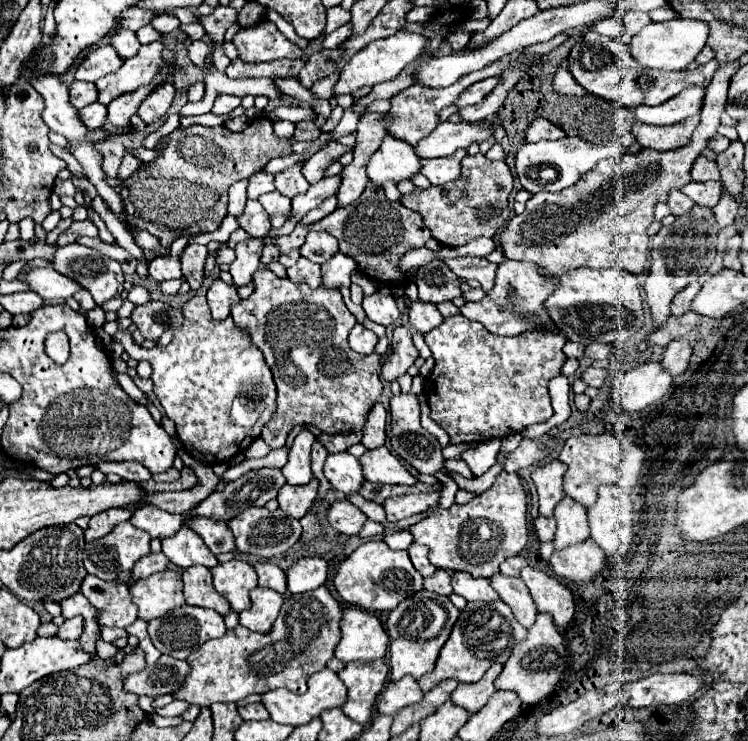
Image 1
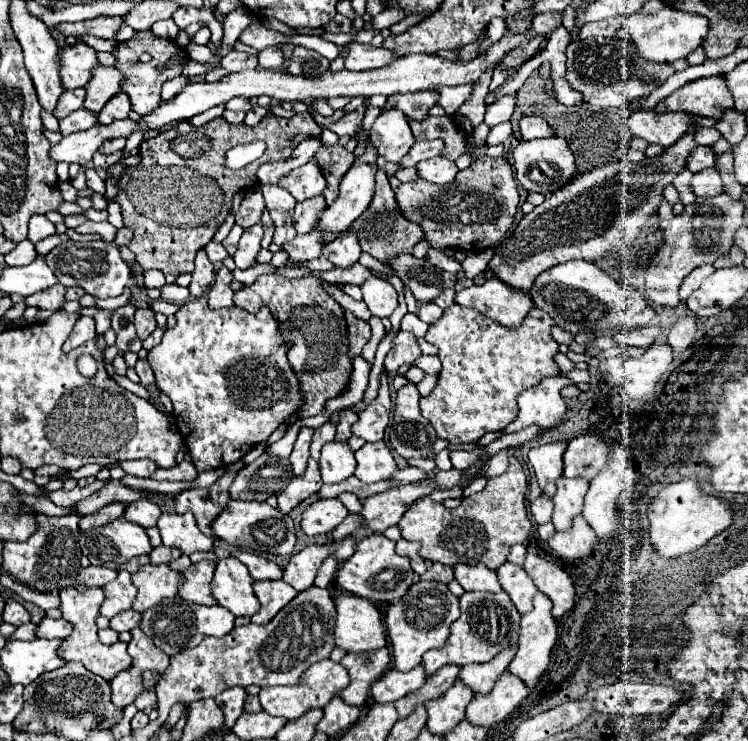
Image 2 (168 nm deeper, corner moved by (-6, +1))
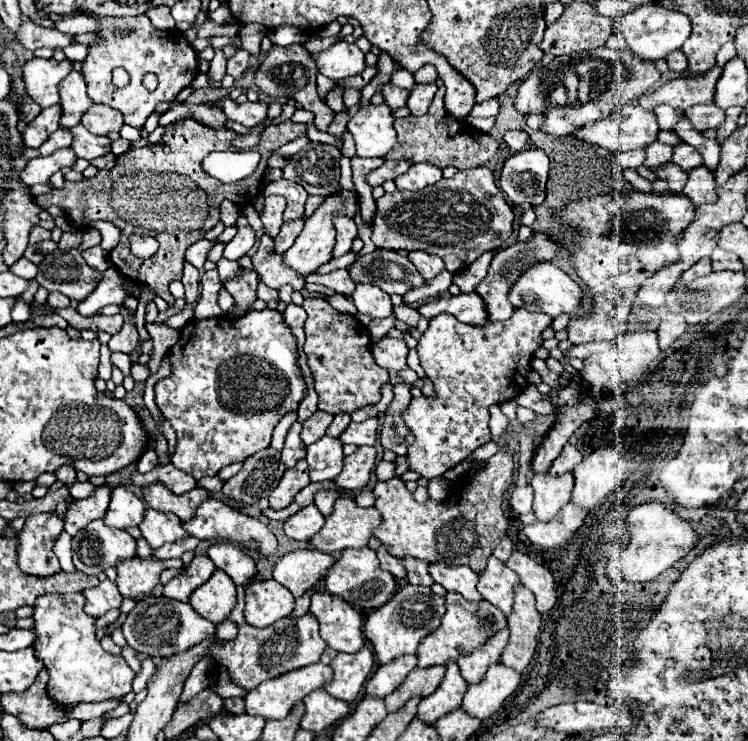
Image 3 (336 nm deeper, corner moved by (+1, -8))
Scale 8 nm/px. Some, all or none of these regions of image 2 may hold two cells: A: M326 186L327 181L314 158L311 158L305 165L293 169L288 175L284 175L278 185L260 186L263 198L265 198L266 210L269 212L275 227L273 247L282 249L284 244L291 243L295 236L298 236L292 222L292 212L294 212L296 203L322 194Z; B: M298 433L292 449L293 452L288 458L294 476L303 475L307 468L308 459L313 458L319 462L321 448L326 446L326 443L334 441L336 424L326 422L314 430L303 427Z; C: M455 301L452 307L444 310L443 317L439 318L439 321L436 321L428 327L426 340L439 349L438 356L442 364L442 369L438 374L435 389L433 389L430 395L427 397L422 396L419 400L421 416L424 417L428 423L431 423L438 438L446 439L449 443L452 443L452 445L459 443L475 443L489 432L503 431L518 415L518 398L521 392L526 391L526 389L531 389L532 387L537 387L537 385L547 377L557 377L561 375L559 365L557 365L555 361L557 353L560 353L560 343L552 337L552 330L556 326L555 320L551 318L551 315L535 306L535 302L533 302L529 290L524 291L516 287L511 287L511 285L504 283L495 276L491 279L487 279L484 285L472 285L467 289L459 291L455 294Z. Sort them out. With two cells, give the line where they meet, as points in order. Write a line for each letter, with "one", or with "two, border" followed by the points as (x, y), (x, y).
A: two, border (278, 186), (284, 188), (298, 201)
B: two, border (314, 430), (309, 443), (310, 457)
C: two, border (456, 302), (478, 310), (488, 318), (509, 328), (518, 327), (524, 317), (536, 306)

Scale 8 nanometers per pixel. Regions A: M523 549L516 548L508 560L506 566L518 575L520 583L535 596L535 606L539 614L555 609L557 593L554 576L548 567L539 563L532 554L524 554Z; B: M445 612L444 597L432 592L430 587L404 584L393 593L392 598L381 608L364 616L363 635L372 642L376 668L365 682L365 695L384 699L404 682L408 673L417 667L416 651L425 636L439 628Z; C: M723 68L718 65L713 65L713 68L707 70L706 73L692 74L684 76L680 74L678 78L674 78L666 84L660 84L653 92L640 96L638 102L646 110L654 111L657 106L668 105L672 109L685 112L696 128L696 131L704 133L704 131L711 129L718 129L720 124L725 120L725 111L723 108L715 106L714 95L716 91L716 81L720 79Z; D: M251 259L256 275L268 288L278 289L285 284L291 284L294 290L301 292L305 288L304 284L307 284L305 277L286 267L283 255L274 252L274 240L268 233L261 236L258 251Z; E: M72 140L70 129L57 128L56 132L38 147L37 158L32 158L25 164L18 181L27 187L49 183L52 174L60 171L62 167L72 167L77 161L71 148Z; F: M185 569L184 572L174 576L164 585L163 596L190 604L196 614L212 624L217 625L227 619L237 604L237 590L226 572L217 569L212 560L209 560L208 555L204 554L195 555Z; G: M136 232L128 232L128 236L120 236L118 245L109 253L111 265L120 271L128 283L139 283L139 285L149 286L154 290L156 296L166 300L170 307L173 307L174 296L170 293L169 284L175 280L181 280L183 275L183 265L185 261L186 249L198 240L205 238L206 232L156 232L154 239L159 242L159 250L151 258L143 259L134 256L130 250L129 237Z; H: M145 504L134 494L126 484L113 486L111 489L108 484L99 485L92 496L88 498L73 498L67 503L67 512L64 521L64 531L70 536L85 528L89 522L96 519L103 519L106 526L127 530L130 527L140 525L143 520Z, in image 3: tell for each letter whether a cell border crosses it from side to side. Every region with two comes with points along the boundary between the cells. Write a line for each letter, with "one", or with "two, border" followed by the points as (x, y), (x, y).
A: one
B: two, border (415, 654), (405, 654), (389, 662), (377, 664)
C: two, border (713, 104), (694, 104), (685, 111)
D: one
E: two, border (70, 147), (62, 147), (48, 155), (38, 155)
F: two, border (216, 568), (211, 576), (189, 596), (188, 602)
G: one
H: two, border (111, 489), (108, 504), (103, 519)

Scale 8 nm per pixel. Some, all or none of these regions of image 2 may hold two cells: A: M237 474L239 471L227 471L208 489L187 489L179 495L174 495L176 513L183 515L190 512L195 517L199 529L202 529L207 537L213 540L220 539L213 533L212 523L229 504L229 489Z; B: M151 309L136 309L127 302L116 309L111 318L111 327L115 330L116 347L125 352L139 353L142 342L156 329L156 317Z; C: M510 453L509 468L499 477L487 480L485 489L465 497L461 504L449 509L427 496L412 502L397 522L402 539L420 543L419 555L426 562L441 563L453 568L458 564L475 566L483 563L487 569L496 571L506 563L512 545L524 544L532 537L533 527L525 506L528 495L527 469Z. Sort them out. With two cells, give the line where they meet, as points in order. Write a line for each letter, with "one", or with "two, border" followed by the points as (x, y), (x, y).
A: one
B: two, border (136, 309), (133, 314), (133, 324), (135, 333), (141, 340)
C: one

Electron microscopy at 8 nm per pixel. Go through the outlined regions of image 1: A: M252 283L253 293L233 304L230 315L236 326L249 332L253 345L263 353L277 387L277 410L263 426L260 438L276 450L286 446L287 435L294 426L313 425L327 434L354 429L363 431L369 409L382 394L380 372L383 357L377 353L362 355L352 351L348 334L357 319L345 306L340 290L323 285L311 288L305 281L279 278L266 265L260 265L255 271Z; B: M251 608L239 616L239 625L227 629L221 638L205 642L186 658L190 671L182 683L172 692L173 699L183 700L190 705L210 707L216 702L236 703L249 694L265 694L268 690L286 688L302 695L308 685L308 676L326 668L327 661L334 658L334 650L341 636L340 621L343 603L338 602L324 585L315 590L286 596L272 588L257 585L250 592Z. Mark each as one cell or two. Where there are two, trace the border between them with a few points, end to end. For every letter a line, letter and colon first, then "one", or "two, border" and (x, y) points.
A: one
B: two, border (284, 596), (279, 612), (267, 631), (259, 632), (251, 630), (244, 625), (239, 625)

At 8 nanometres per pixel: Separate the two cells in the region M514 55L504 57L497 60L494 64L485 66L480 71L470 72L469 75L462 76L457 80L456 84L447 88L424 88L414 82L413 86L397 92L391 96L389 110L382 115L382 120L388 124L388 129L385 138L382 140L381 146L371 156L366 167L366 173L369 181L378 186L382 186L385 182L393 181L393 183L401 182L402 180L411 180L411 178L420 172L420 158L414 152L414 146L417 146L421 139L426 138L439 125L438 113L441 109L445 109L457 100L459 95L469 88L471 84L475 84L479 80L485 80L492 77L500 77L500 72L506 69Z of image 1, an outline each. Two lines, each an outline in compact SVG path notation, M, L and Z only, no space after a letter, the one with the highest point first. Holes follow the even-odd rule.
M514 55L504 57L504 59L497 60L494 64L485 66L480 71L470 72L469 75L462 76L457 80L456 84L448 86L447 88L424 88L421 85L414 82L413 86L397 92L394 96L391 96L389 110L382 115L382 120L388 124L388 129L392 136L405 140L411 146L417 146L421 139L426 138L437 128L439 125L438 113L441 109L445 109L449 105L453 105L453 102L457 100L459 95L464 92L466 88L469 88L471 84L475 84L479 80L485 80L492 77L500 77L500 72L506 69L506 65L509 65Z
M387 131L381 146L371 156L366 173L370 182L382 186L389 180L393 183L411 180L420 168L420 158L415 154L414 147Z

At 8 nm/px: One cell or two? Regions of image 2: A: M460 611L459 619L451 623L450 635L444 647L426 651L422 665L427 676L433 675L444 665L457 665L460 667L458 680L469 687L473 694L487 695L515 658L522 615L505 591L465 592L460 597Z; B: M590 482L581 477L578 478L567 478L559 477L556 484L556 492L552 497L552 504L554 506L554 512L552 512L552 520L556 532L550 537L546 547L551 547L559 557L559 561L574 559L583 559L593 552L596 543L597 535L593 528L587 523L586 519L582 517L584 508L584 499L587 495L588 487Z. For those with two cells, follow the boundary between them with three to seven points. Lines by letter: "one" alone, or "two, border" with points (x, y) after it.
A: two, border (517, 646), (513, 645), (500, 650), (487, 662), (467, 663), (460, 668)
B: two, border (581, 516), (578, 515), (568, 529), (556, 532)

